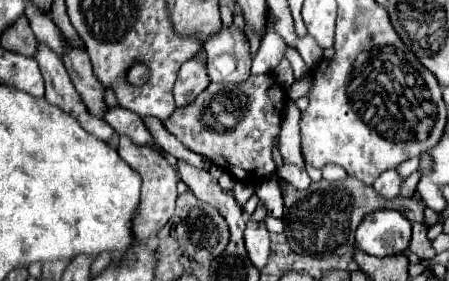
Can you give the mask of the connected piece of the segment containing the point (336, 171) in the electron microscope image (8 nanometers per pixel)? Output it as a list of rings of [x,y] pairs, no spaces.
[[[328,164],[326,168],[322,168],[322,174],[324,174],[324,178],[330,180],[330,182],[336,182],[336,180],[346,178],[346,172],[344,172],[340,166],[334,166],[334,164]]]

